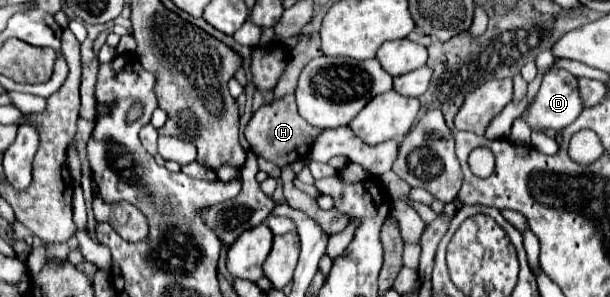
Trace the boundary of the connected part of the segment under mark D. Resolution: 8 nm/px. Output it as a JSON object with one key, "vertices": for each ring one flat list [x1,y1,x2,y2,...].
{"vertices":[[552,67,542,79,534,103,524,111,524,119,534,131,562,131,576,121,582,109,584,103,580,103,580,91,576,91,576,77,566,69]]}

